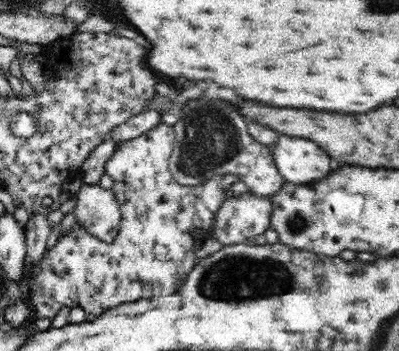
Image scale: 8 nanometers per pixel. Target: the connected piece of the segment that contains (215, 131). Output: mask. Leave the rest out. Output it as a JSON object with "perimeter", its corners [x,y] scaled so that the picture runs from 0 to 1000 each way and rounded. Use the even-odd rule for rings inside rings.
{"perimeter":[[[501,276],[476,285],[461,296],[456,322],[446,333],[446,350],[436,356],[441,379],[436,433],[424,456],[424,487],[434,510],[456,530],[476,527],[491,533],[506,527],[536,504],[551,499],[586,499],[602,507],[612,527],[634,547],[662,564],[694,553],[707,527],[719,519],[682,456],[682,419],[672,419],[637,399],[622,382],[622,345],[607,336],[607,322],[596,319],[596,305],[576,299],[576,288],[561,282],[539,282],[539,293],[526,288],[501,291]]]}

